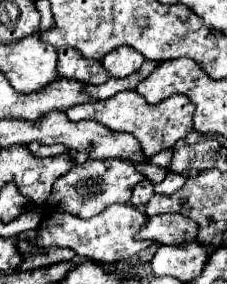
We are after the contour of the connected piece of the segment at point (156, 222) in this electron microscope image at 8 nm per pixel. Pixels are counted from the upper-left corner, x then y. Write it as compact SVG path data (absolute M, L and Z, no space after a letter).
M166 213L148 217L146 225L138 233L138 239L150 239L160 245L176 245L184 241L184 235L192 235L196 239L196 225L184 215Z

